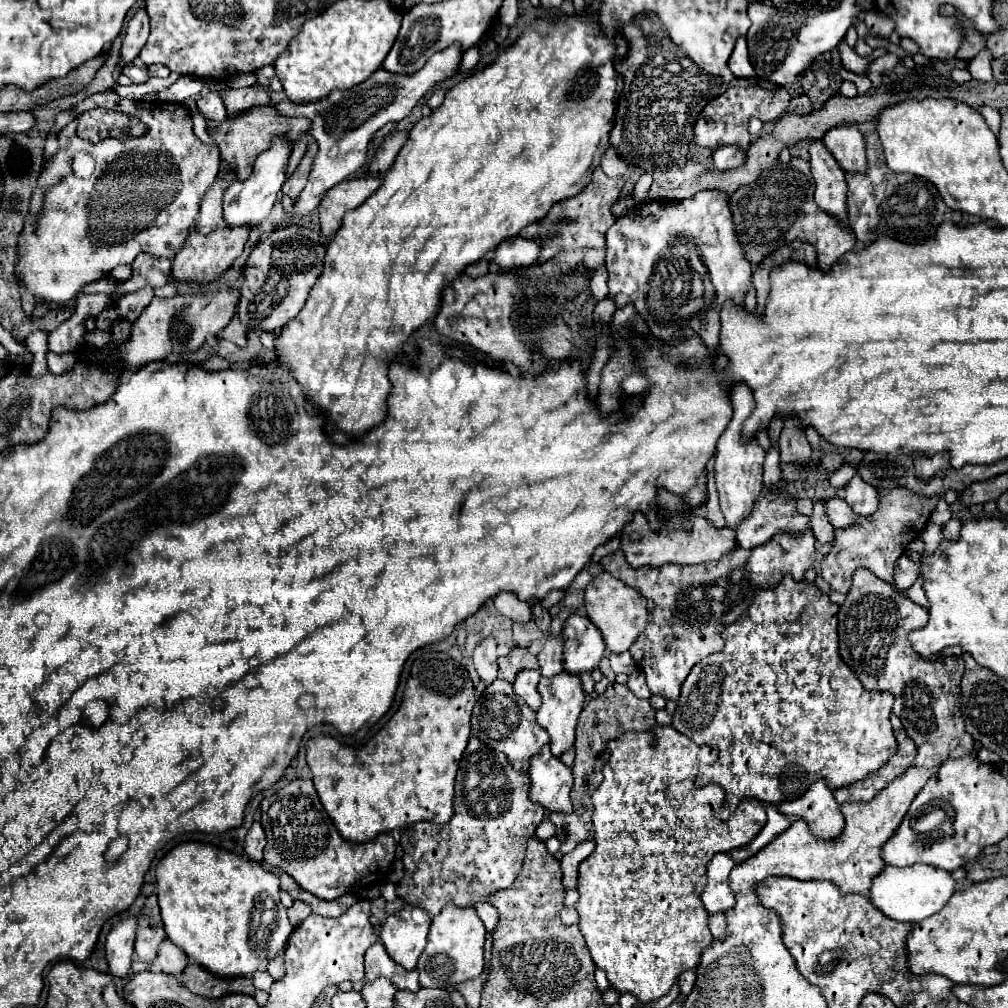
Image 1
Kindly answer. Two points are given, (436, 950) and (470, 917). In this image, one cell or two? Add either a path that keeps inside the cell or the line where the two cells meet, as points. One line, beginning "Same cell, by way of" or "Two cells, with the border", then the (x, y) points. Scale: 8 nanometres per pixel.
Same cell, by way of (450, 930)

